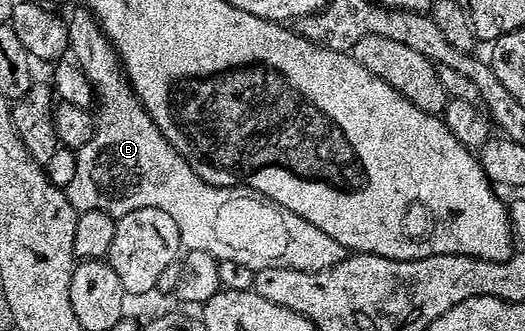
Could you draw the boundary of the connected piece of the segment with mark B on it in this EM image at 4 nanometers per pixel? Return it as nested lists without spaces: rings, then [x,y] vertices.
[[[82,16],[86,17],[69,18],[69,52],[74,53],[73,60],[94,89],[97,125],[92,139],[77,150],[76,175],[73,176],[70,186],[65,189],[74,209],[79,213],[104,211],[117,219],[140,207],[160,207],[160,211],[172,215],[172,220],[180,231],[182,244],[187,250],[208,251],[219,261],[244,263],[244,267],[255,271],[264,267],[288,267],[296,271],[315,273],[321,269],[331,269],[333,265],[342,261],[342,245],[336,243],[332,235],[324,235],[320,227],[312,227],[308,219],[300,219],[300,215],[280,207],[280,203],[241,184],[216,186],[200,179],[200,175],[196,175],[190,164],[174,150],[172,143],[134,96],[134,91],[124,76],[118,54],[114,52],[113,45],[102,32],[101,25],[93,16]]]

